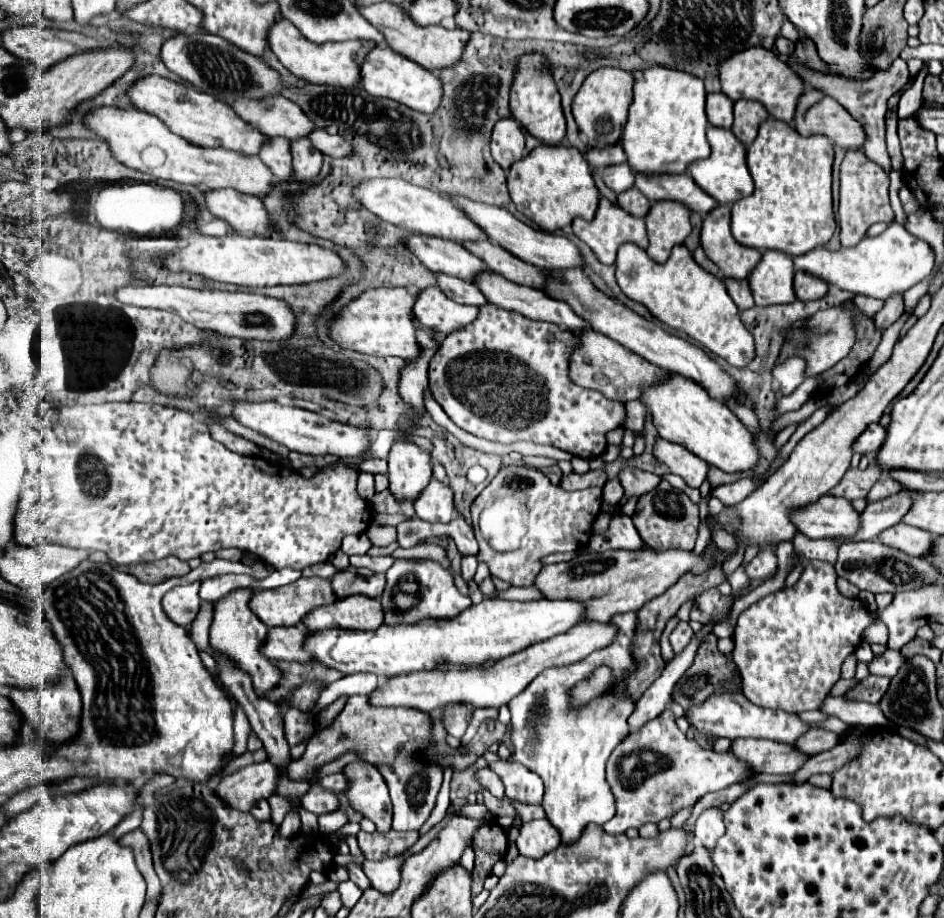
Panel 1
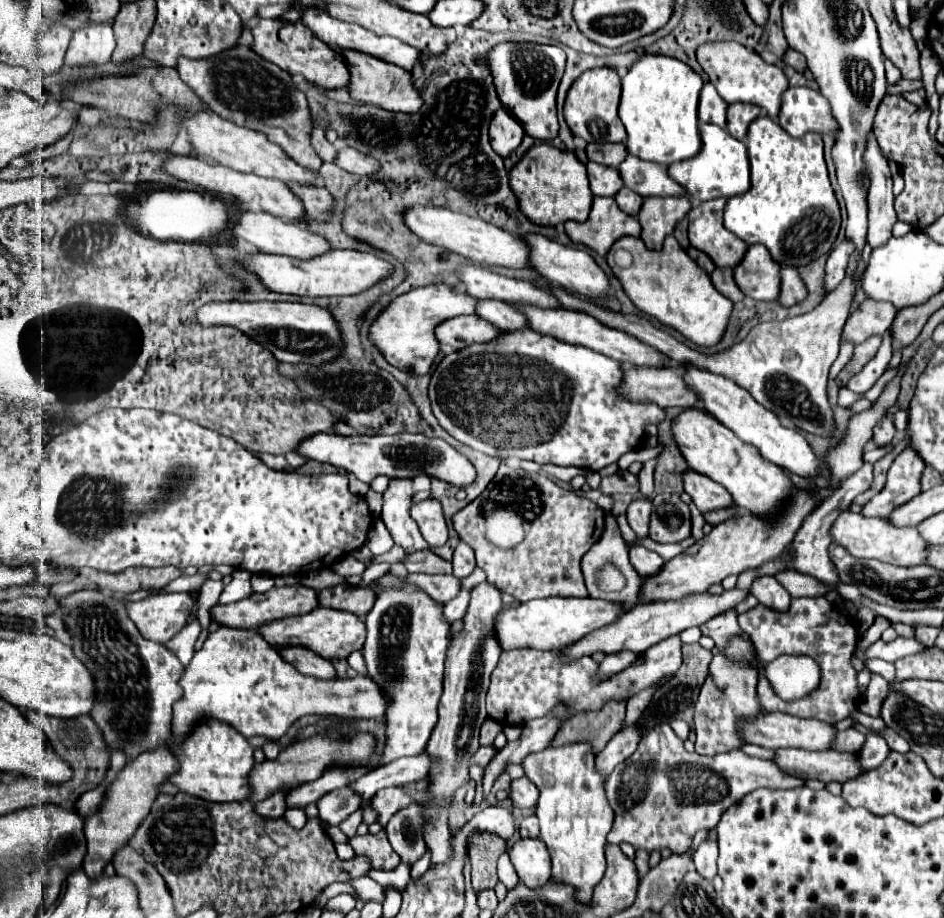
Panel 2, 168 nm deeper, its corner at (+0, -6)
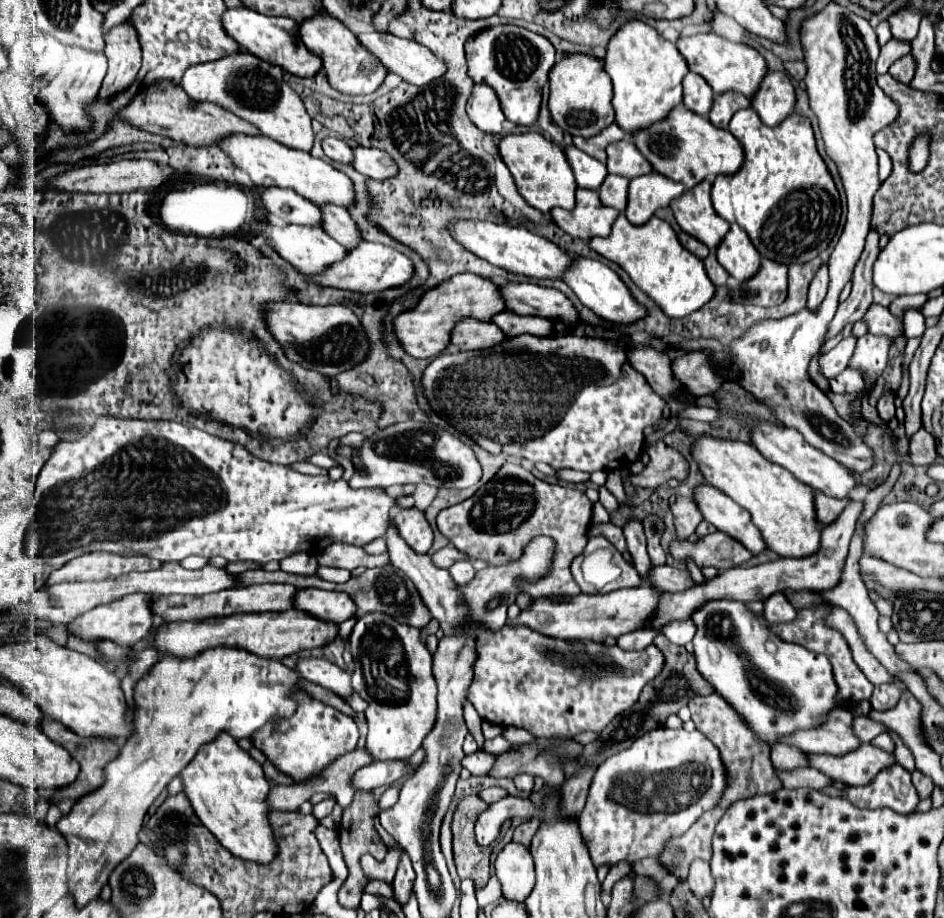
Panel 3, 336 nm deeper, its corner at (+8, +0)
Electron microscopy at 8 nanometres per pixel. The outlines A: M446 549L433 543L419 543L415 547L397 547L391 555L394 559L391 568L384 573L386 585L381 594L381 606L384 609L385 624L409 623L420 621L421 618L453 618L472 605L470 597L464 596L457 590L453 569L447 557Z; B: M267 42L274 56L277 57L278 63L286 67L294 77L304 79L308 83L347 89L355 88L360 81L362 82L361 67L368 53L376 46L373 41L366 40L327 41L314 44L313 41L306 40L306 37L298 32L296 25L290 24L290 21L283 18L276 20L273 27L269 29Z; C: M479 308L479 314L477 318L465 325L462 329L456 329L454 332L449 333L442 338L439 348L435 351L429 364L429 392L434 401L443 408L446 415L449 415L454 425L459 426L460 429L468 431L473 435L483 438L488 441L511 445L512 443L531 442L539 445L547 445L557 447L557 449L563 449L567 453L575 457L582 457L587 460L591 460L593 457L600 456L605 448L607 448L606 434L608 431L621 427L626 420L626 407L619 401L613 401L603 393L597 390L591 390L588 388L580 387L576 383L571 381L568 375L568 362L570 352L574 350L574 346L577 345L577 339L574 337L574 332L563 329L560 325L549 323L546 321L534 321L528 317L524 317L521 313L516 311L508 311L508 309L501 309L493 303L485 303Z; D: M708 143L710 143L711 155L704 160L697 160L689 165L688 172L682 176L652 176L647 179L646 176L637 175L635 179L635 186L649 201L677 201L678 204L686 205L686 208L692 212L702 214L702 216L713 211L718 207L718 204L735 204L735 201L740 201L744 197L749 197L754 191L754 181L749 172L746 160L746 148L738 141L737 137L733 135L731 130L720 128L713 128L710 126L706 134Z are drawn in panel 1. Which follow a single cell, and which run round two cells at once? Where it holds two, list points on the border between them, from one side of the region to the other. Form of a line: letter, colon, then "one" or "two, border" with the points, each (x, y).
A: two, border (394, 560), (401, 557), (427, 557), (440, 562), (450, 569)
B: one
C: one
D: two, border (688, 172), (694, 181), (717, 204)

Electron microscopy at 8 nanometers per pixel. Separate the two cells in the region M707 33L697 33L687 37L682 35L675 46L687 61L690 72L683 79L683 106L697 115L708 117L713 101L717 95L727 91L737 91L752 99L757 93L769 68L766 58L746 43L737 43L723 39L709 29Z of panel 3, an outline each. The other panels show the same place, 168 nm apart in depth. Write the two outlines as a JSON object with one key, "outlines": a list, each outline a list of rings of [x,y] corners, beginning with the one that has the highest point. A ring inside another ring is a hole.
{"outlines":[[[[710,28],[706,31],[707,33],[697,33],[691,37],[684,34],[675,42],[675,46],[687,61],[690,72],[703,77],[716,96],[727,91],[737,91],[737,93],[742,93],[745,97],[752,99],[761,86],[763,78],[770,71],[766,58],[746,43],[723,39],[720,35],[712,32]]],[[[689,72],[683,79],[683,106],[697,115],[708,117],[716,97],[709,83],[697,73]]]]}

